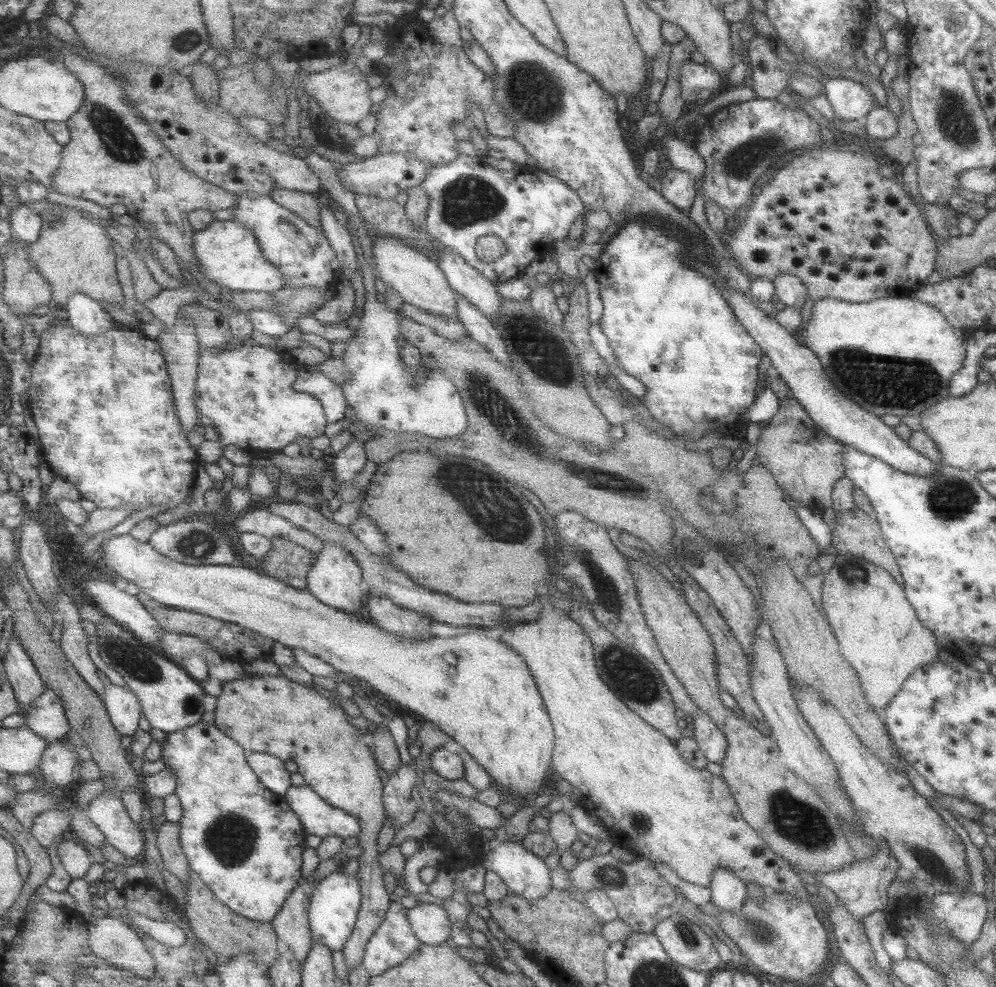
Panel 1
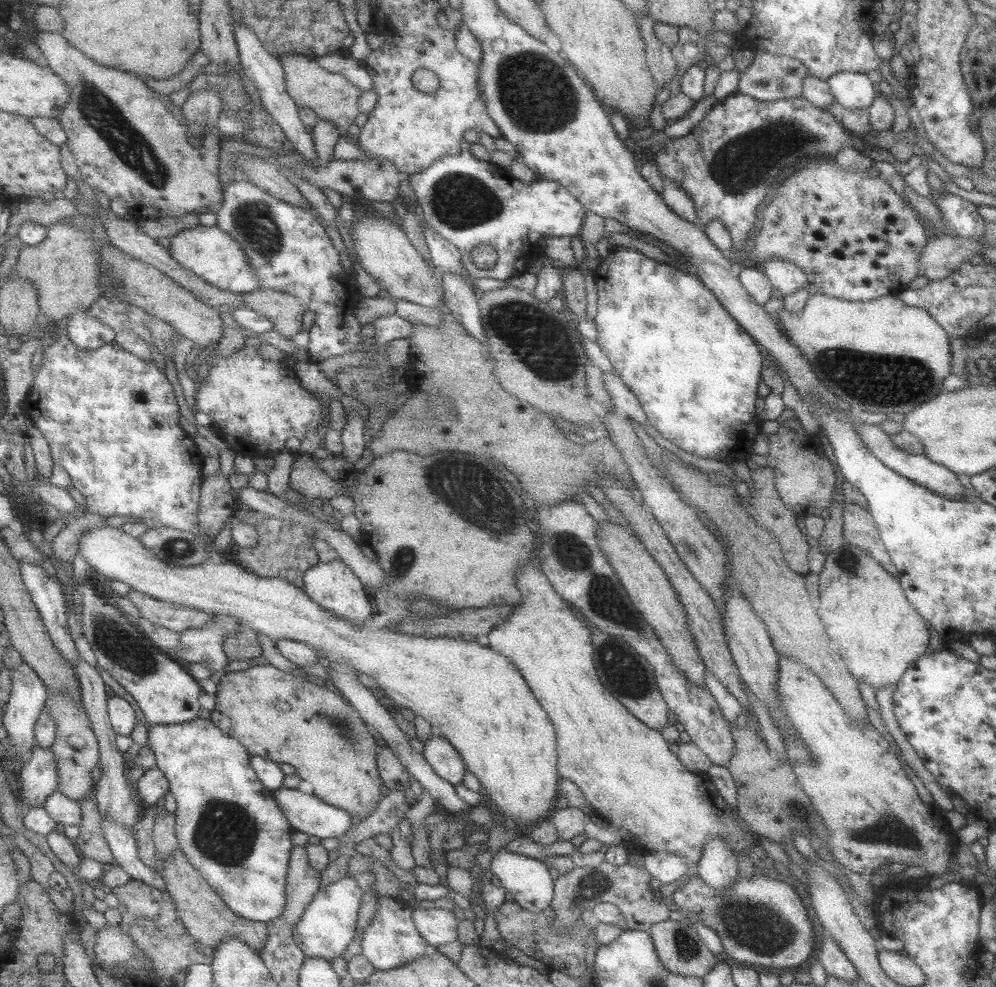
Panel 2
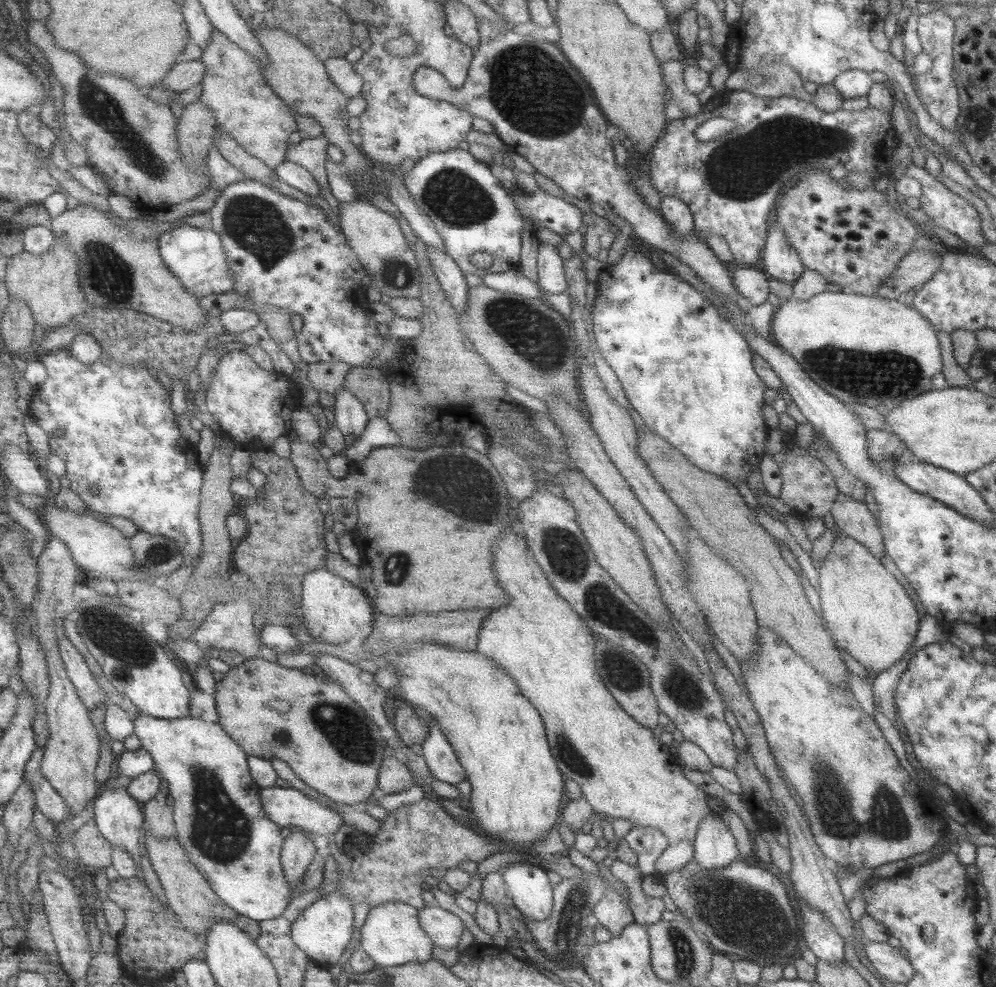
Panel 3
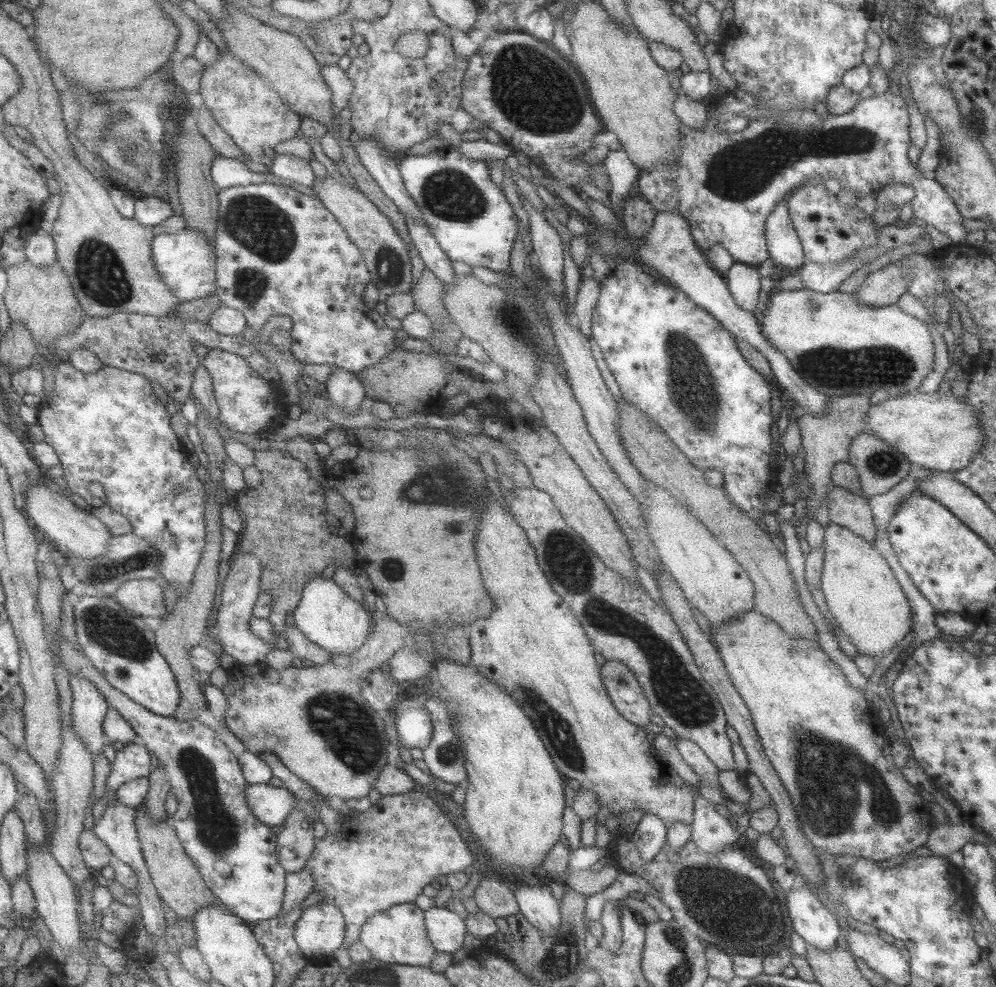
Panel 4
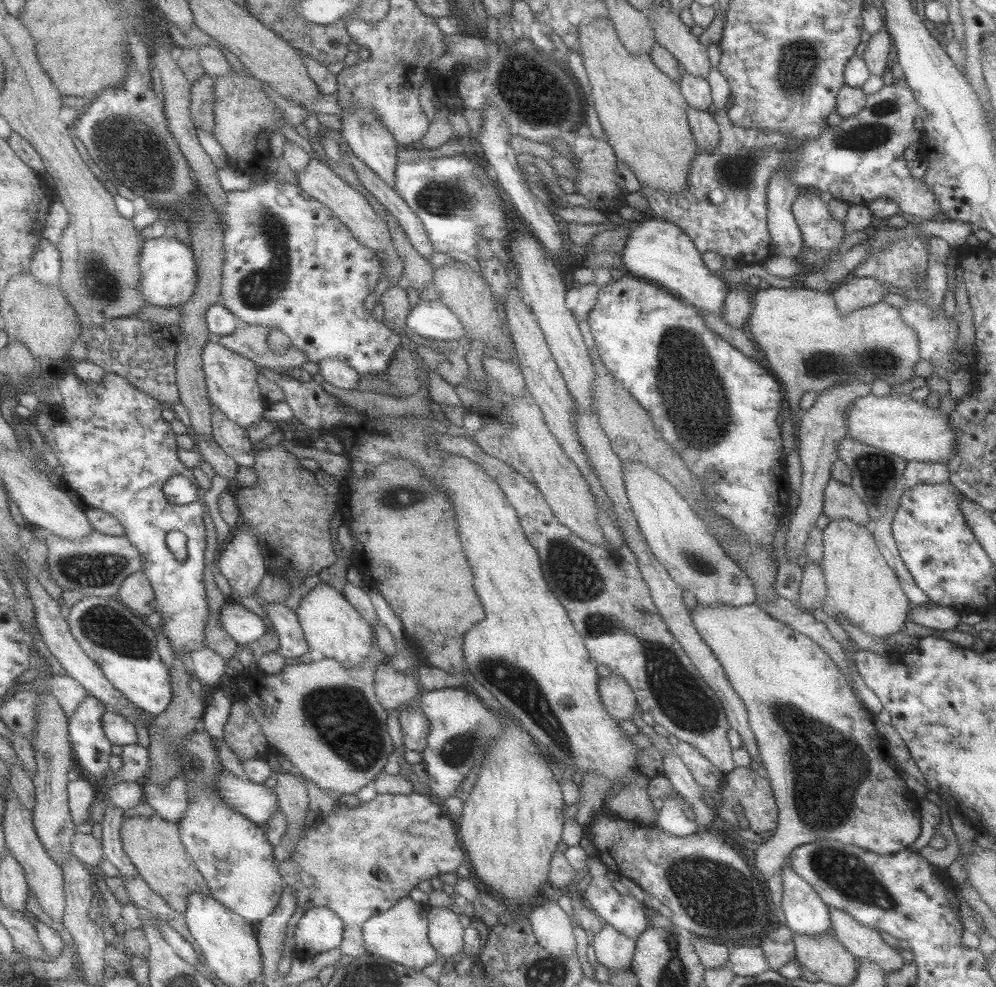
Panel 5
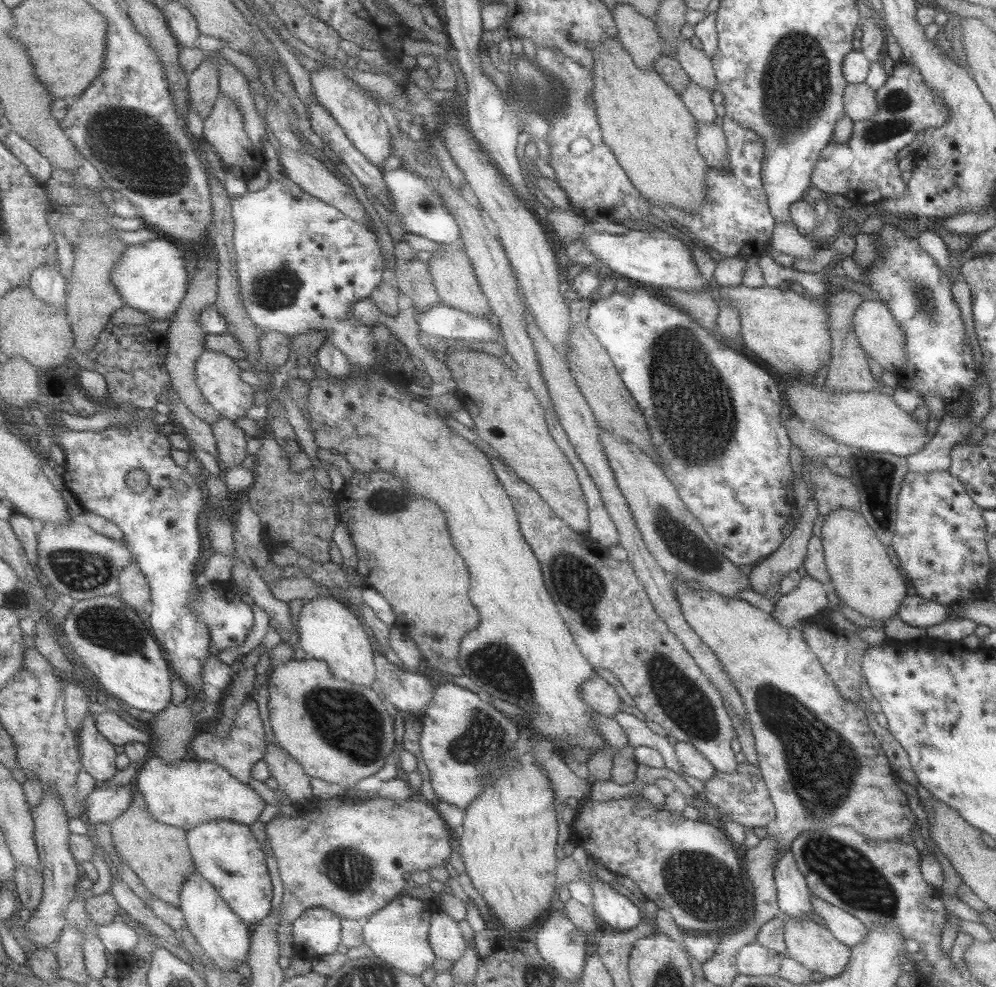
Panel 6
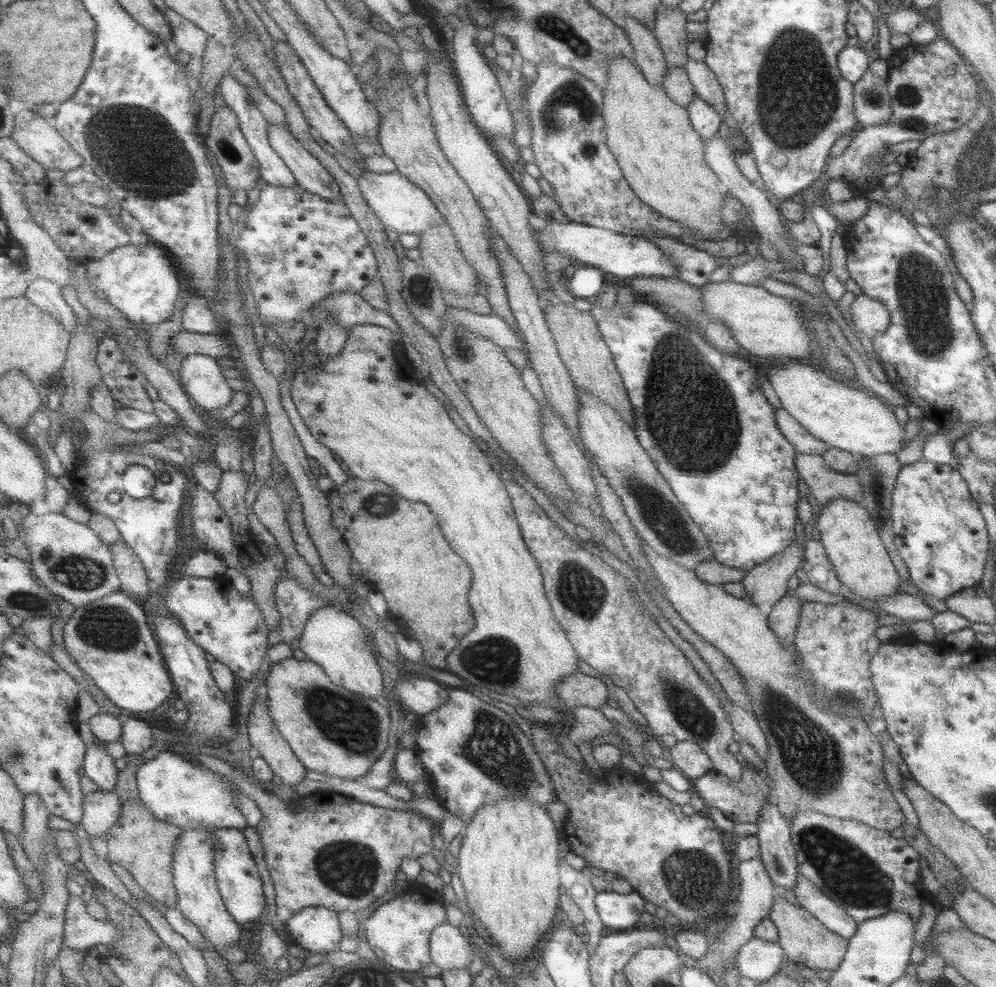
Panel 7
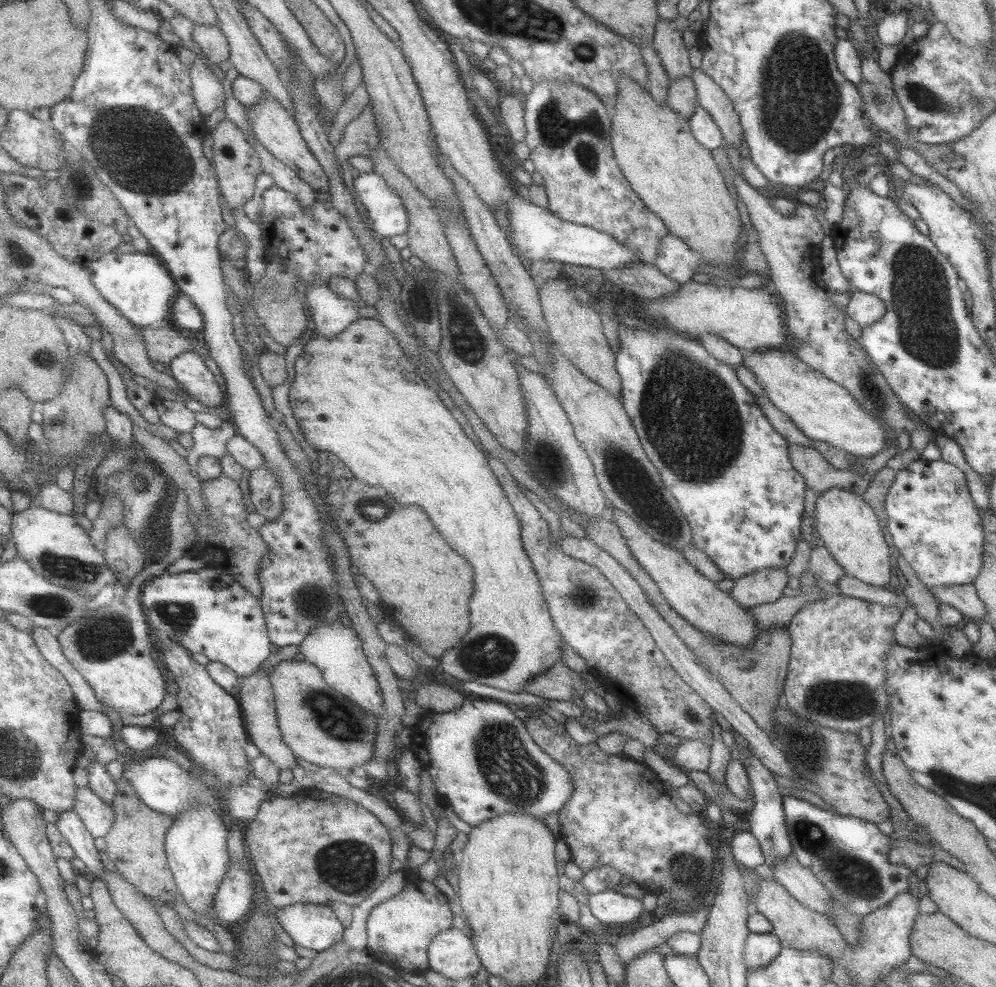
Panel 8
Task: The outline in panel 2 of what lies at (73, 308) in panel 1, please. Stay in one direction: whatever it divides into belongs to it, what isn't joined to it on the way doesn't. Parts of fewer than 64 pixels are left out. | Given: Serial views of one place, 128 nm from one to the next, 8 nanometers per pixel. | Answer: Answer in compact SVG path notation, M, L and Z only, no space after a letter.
M79 309L69 317L65 332L83 350L96 350L105 344L114 343L116 335L113 328L101 323L85 309Z

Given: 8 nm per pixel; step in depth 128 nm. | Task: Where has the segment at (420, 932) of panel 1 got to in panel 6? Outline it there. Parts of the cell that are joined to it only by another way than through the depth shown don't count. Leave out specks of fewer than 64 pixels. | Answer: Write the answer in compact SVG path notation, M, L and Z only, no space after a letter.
M436 910L430 928L430 941L440 959L457 963L467 951L467 940L458 922L441 910Z

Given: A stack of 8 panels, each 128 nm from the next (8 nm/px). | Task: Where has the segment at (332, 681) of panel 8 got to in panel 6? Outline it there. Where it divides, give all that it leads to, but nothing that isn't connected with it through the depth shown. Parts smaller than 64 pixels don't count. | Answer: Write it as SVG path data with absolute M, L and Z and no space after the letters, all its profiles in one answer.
M321 595L305 601L298 618L300 644L308 657L327 661L334 676L373 688L377 681L377 666L371 636L361 616L335 595Z

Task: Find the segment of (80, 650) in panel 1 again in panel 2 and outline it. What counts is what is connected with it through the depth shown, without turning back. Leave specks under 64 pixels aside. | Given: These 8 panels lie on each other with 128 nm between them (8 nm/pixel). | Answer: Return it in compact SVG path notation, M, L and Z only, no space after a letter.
M79 659L78 680L82 686L82 702L84 709L88 714L88 718L92 722L92 730L95 731L100 743L100 768L102 776L96 784L97 801L99 801L100 812L103 819L108 822L119 822L125 824L130 830L135 830L139 821L145 812L145 806L137 806L133 800L133 792L129 788L129 781L127 780L127 772L129 769L129 760L127 754L121 752L117 748L117 733L110 722L110 713L108 710L109 696L107 696L107 684L103 680L103 676L98 672L97 665L91 666L87 660Z

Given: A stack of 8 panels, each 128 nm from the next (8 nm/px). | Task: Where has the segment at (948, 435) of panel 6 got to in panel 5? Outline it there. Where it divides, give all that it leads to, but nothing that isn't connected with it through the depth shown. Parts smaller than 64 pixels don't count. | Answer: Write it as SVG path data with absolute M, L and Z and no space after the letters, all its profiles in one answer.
M915 460L907 461L903 475L895 484L895 490L893 491L893 495L891 495L891 501L883 507L883 513L877 517L877 521L869 525L869 531L871 536L873 536L873 542L877 545L879 552L882 554L889 568L895 573L903 594L905 594L912 606L921 606L921 604L927 604L930 600L920 588L917 588L914 578L910 575L910 572L906 569L904 562L899 556L895 541L891 534L891 521L893 520L893 514L897 508L897 504L899 504L897 500L907 488L913 488L913 486L918 486L919 484L944 484L946 481L948 481L947 464L943 464L943 462L929 462L929 460L927 460L927 462L925 462L925 460L921 460L921 462Z

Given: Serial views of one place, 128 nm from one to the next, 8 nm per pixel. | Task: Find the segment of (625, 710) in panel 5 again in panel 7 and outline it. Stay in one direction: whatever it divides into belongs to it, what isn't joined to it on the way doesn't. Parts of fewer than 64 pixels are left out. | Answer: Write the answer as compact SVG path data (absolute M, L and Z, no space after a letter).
M579 671L561 680L556 685L556 690L571 710L576 710L579 706L599 709L611 697L599 678L585 676Z

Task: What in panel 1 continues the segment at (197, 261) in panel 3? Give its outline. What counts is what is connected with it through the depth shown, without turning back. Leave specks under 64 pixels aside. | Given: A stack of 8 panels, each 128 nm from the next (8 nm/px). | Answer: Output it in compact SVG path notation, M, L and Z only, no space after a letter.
M233 220L214 221L211 227L197 231L194 237L199 269L219 286L233 291L273 292L285 288L286 277L263 253L258 237L243 224Z

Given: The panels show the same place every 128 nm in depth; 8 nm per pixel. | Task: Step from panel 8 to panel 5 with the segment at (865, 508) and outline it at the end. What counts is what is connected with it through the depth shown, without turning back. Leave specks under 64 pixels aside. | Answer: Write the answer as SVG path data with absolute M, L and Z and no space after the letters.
M849 518L830 520L822 530L822 573L828 601L849 624L857 626L865 634L884 639L903 628L911 604L903 594L895 573L889 568L877 545L873 542L869 526L855 524Z

